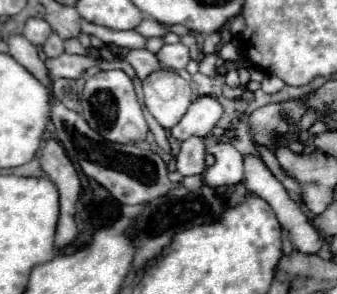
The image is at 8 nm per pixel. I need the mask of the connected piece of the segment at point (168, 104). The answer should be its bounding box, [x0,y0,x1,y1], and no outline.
[139,70,191,130]

